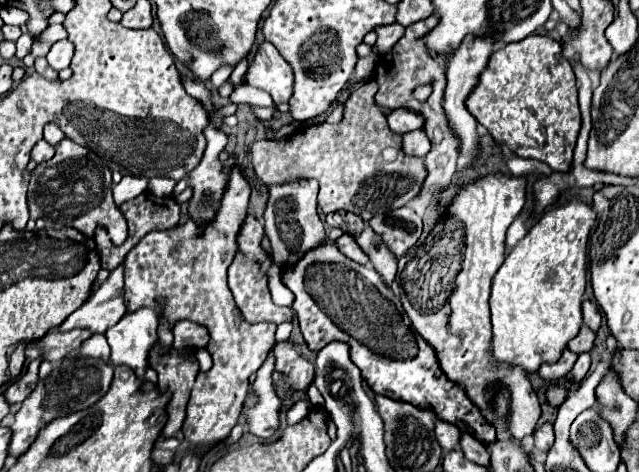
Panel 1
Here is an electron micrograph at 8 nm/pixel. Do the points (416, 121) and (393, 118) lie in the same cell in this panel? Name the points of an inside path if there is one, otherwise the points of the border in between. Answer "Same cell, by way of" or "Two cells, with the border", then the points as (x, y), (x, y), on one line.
Same cell, by way of (404, 117)

